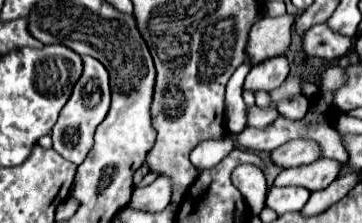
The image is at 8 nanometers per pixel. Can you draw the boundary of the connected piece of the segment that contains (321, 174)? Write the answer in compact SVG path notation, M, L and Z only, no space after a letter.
M317 159L311 165L283 169L277 175L275 185L277 187L299 185L299 187L305 187L309 191L321 191L337 179L339 167L341 167L341 163L335 159Z

